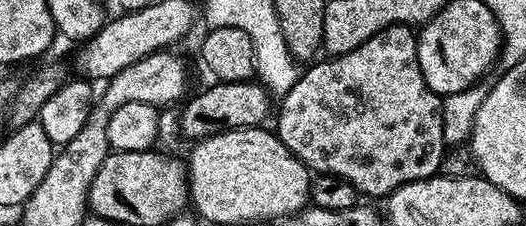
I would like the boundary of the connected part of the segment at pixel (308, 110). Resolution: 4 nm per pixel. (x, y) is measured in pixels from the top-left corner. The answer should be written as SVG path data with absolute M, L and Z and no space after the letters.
M397 23L394 27L385 27L375 37L363 41L363 45L359 45L359 49L355 49L351 53L340 57L325 57L306 66L298 74L295 85L291 85L287 94L280 96L279 103L281 103L281 112L277 115L275 134L283 141L283 145L287 145L287 149L291 149L291 153L301 163L304 163L310 172L316 173L318 176L332 175L341 179L343 182L351 184L362 196L381 195L381 197L388 197L390 193L397 191L403 185L414 183L420 179L434 178L441 170L441 159L447 150L443 137L443 117L441 116L442 96L429 90L425 83L423 73L419 69L417 35L412 26Z

